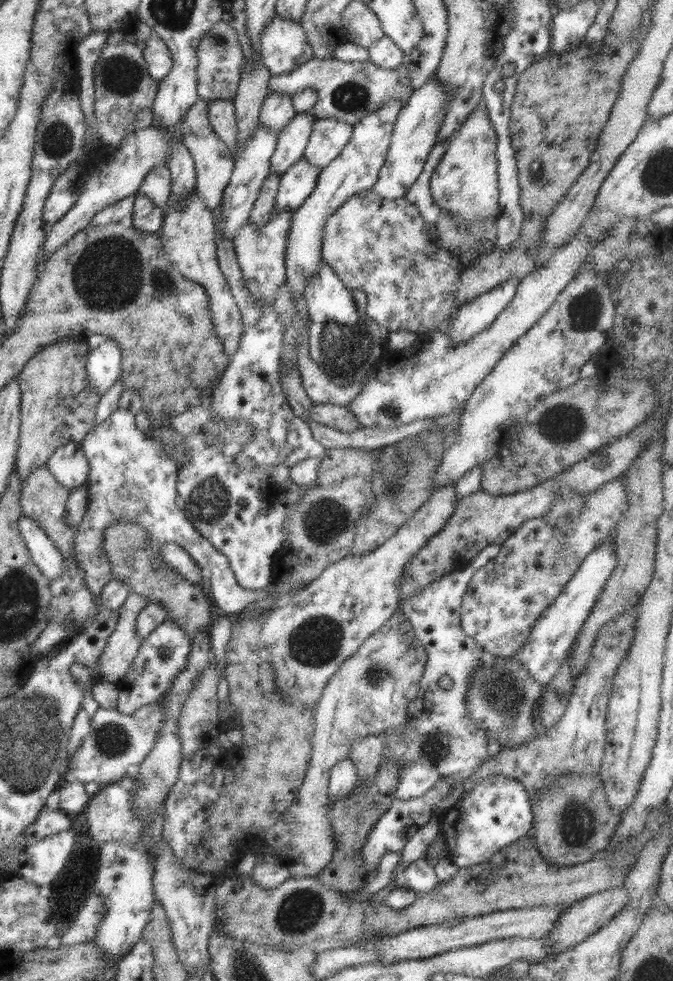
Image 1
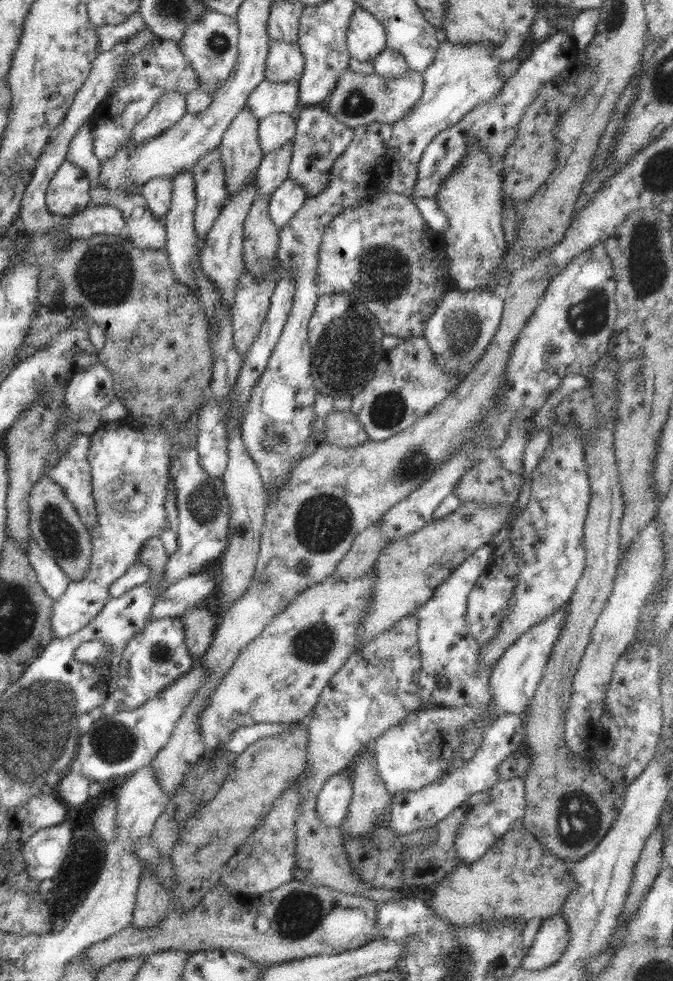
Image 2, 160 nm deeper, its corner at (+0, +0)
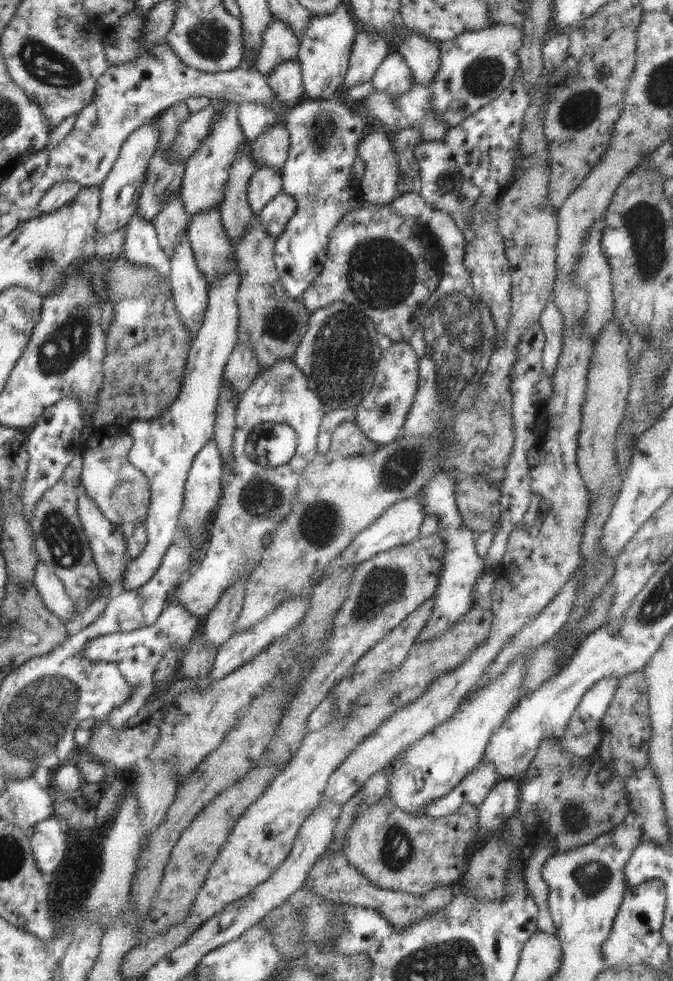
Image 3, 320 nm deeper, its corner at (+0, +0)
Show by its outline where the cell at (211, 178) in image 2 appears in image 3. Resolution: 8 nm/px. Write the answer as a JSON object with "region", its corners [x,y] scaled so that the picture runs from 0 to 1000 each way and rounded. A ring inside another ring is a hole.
{"region":[[[316,210],[293,216],[284,221],[278,238],[291,269],[308,287],[340,275],[345,251],[339,249],[325,212]]]}

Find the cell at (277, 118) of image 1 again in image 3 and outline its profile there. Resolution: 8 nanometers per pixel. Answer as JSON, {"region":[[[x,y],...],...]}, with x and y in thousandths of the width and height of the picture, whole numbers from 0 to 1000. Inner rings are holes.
{"region":[[[412,125],[374,144],[373,162],[383,169],[415,171],[423,168],[429,158],[429,137]]]}

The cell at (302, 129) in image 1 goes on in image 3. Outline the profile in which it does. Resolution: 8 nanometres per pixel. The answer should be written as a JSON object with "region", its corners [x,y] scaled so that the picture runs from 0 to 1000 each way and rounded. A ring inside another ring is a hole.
{"region":[[[383,169],[371,180],[367,192],[368,208],[379,217],[388,214],[419,195],[419,180],[415,171]]]}

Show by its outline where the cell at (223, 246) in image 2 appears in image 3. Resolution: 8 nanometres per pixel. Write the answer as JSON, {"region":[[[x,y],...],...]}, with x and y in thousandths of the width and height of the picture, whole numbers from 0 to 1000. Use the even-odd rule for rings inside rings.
{"region":[[[339,244],[339,249],[345,251],[343,271],[334,279],[322,281],[316,287],[309,287],[309,310],[306,313],[305,323],[293,336],[293,340],[285,347],[284,354],[278,363],[272,390],[267,394],[263,407],[244,418],[236,426],[226,426],[223,429],[211,429],[205,427],[193,428],[187,434],[193,445],[196,445],[196,457],[190,461],[190,470],[196,476],[208,479],[220,492],[223,493],[223,518],[220,518],[220,526],[214,535],[218,540],[218,554],[214,561],[204,567],[192,570],[186,576],[186,584],[181,585],[181,601],[198,601],[208,599],[229,587],[235,582],[238,574],[244,571],[244,566],[253,556],[257,554],[263,543],[264,530],[267,530],[267,522],[273,518],[273,501],[276,489],[291,464],[297,459],[303,458],[303,454],[318,445],[319,426],[322,423],[322,412],[328,403],[328,390],[331,389],[331,381],[337,367],[342,365],[343,359],[348,357],[354,347],[354,329],[355,314],[351,308],[354,293],[357,292],[357,278],[352,273],[351,248],[345,248]]]}

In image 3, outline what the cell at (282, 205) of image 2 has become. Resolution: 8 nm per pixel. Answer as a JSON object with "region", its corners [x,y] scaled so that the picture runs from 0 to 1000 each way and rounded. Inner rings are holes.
{"region":[[[418,195],[382,217],[401,241],[416,241],[431,221],[440,216],[440,207],[434,200]]]}

